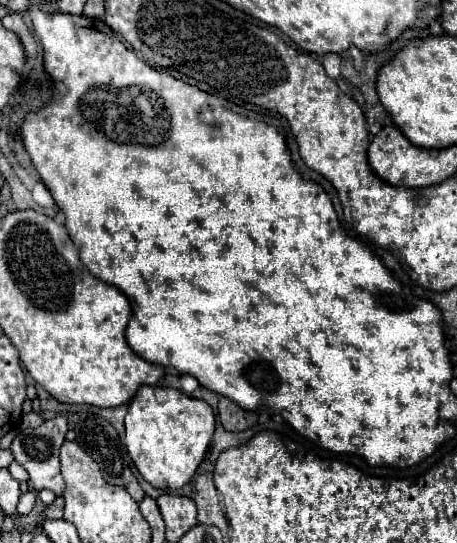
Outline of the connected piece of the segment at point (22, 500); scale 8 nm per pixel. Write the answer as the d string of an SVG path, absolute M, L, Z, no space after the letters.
M29 490L27 493L22 494L19 498L19 505L17 505L17 511L19 513L29 513L33 509L33 503L35 503L35 490Z

